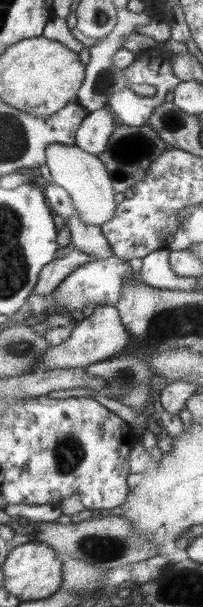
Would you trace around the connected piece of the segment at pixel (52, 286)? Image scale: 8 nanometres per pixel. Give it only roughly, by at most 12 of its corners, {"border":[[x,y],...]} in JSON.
{"border":[[76,248],[42,268],[32,294],[52,294],[65,277],[92,260]]}

